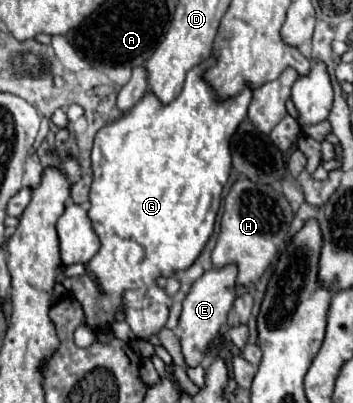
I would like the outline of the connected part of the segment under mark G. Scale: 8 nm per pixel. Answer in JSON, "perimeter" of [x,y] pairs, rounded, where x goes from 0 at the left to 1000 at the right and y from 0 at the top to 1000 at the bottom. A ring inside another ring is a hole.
{"perimeter":[[[595,136],[567,161],[533,176],[521,226],[482,256],[459,256],[436,231],[414,231],[368,280],[346,280],[334,295],[300,305],[266,345],[261,370],[261,424],[266,449],[255,469],[255,543],[272,583],[289,608],[278,628],[255,643],[249,667],[283,692],[295,717],[261,702],[249,682],[227,687],[181,687],[176,707],[232,752],[249,806],[266,821],[295,821],[317,806],[317,777],[329,762],[357,767],[357,797],[385,841],[419,841],[431,826],[448,826],[482,767],[482,737],[442,707],[448,682],[482,687],[487,677],[527,667],[550,653],[550,643],[578,618],[589,588],[601,583],[612,529],[623,519],[623,479],[635,454],[646,449],[646,429],[657,414],[652,400],[652,345],[669,330],[674,310],[697,295],[703,261],[714,251],[714,221],[697,211],[669,241],[623,246],[612,221],[578,196],[589,166],[612,156],[612,141]],[[340,578],[340,608],[300,608],[300,583]]]}

